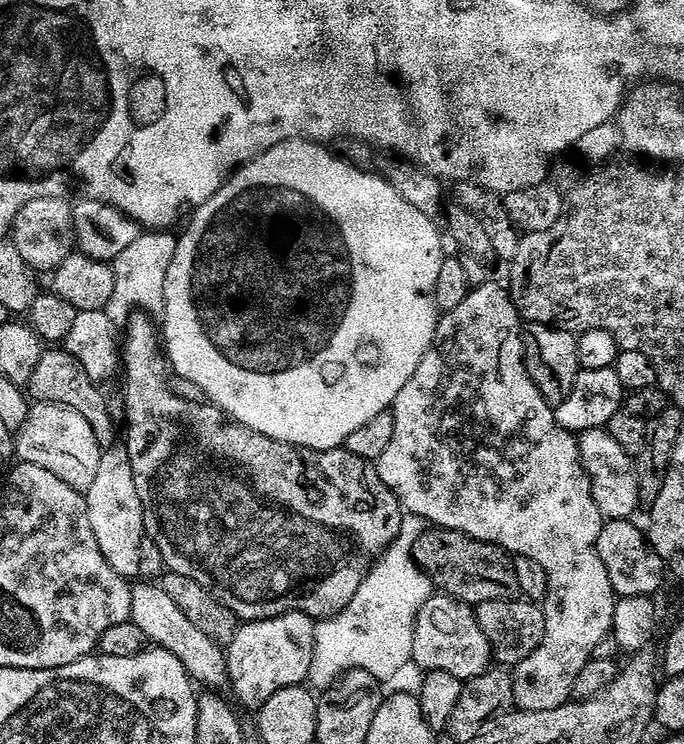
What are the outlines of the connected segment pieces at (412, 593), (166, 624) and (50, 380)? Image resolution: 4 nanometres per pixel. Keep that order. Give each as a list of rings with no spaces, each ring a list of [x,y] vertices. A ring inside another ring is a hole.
[[[384,554],[377,556],[366,578],[362,578],[358,590],[354,590],[354,598],[350,598],[347,606],[338,614],[315,621],[314,654],[307,678],[307,683],[313,689],[328,688],[343,672],[355,668],[366,670],[374,674],[377,680],[387,682],[391,676],[396,676],[403,670],[404,663],[407,665],[411,661],[416,615],[422,602],[429,600],[434,592],[432,580],[416,564],[416,557],[411,554],[405,556],[405,560],[387,560],[387,555]]]
[[[159,583],[131,585],[130,594],[130,619],[142,630],[145,641],[151,642],[157,648],[165,648],[182,666],[187,670],[189,677],[197,685],[208,690],[220,690],[220,687],[227,685],[228,681],[228,658],[225,649],[216,644],[174,602],[166,595],[166,590],[160,588]]]
[[[48,346],[43,349],[30,374],[26,385],[26,392],[33,401],[41,404],[61,404],[70,410],[78,410],[86,422],[90,422],[90,430],[94,430],[94,438],[100,443],[101,449],[115,445],[118,440],[116,428],[112,422],[112,412],[108,409],[108,404],[104,401],[104,396],[100,393],[101,385],[92,380],[78,366],[78,362],[69,352],[64,351],[60,346]]]

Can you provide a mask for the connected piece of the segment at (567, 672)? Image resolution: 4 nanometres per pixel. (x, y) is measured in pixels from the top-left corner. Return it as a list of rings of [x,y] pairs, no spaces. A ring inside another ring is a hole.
[[[485,282],[466,294],[454,310],[443,313],[436,321],[436,333],[432,344],[426,350],[422,362],[410,374],[406,386],[398,390],[390,409],[394,418],[394,434],[386,450],[382,450],[380,457],[374,461],[375,475],[380,477],[380,482],[388,488],[388,491],[396,495],[397,505],[424,520],[429,520],[429,525],[441,530],[464,532],[471,540],[483,540],[492,546],[499,546],[503,551],[513,557],[525,556],[534,558],[542,570],[546,570],[548,579],[548,592],[544,595],[542,607],[544,610],[544,633],[542,642],[522,662],[518,662],[511,669],[512,681],[514,682],[514,705],[522,712],[537,712],[538,710],[554,710],[558,706],[569,703],[572,696],[572,687],[580,672],[589,667],[588,659],[592,651],[603,642],[612,631],[612,619],[614,618],[614,606],[618,599],[616,591],[612,588],[610,574],[606,574],[606,566],[602,566],[602,558],[598,558],[596,539],[606,523],[606,517],[598,510],[598,506],[592,497],[592,480],[588,477],[588,469],[584,467],[582,453],[576,445],[577,437],[567,432],[556,420],[553,405],[548,404],[542,398],[542,394],[530,378],[530,374],[524,365],[524,338],[522,335],[522,321],[518,310],[514,306],[512,297],[507,287],[499,288],[493,282]]]

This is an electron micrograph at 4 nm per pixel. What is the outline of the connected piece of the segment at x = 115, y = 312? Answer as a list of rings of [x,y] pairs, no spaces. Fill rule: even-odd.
[[[152,230],[137,235],[134,242],[126,246],[112,262],[114,290],[104,309],[105,316],[113,325],[125,325],[134,311],[156,314],[164,308],[166,269],[176,249],[176,236],[168,230]]]

